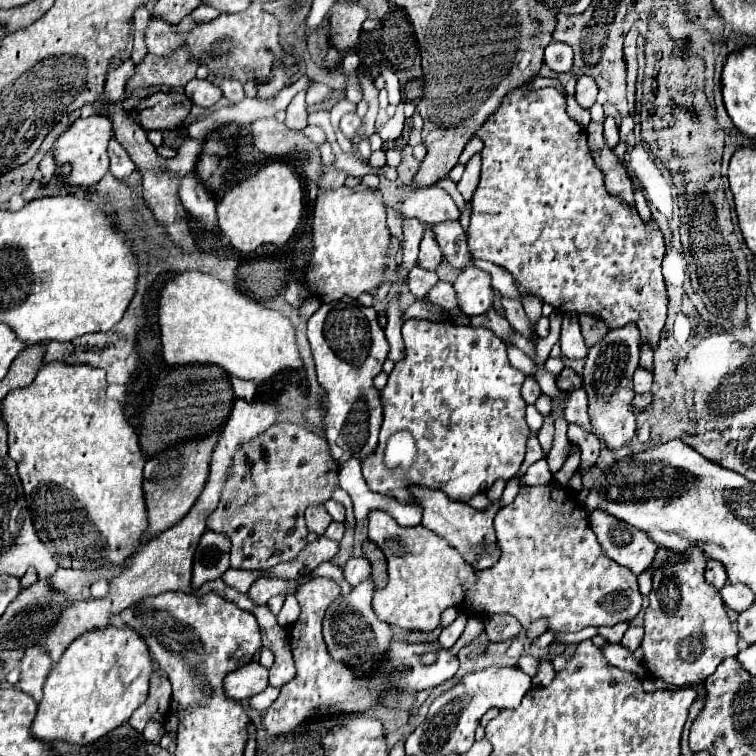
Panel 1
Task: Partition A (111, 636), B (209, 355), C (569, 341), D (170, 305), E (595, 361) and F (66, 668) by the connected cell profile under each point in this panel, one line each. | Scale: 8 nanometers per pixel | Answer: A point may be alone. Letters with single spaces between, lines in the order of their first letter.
A F
B D
C
E

